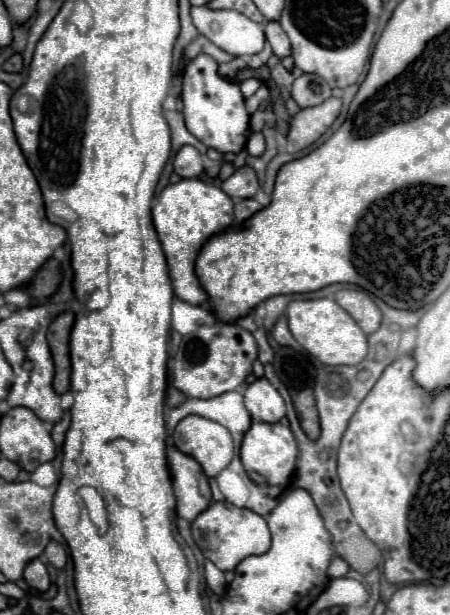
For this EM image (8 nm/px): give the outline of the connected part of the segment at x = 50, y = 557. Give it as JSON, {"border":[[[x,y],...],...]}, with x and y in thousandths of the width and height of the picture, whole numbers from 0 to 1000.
{"border":[[[111,880],[111,883],[107,883],[107,893],[98,896],[98,902],[102,902],[102,912],[107,912],[111,919],[120,919],[124,925],[138,925],[138,922],[147,919],[147,896],[142,896],[142,889],[138,889],[133,883],[124,883],[124,880]]]}

